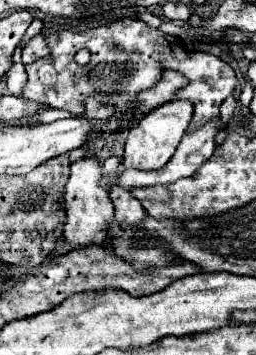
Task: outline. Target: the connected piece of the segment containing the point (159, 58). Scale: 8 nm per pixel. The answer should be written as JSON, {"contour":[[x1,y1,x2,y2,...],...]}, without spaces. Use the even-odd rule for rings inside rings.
{"contour":[[135,19,113,21,111,25,83,33,65,29,55,31,47,35,47,45,51,49,51,59,39,59,25,65,27,83,21,95,25,99,43,101,55,109,67,109,71,115,83,113,83,103,89,95,97,99,123,99,123,107,129,109,135,93,153,87,161,79,163,69,175,69,189,79,189,85,185,87,185,99,195,103,195,115,189,125,189,133,193,133,203,123,219,117,221,103,237,87,237,77,229,63,211,53,183,49,175,37,169,37,163,31],[79,49,89,49,91,53,91,61,83,67,73,61]]}

